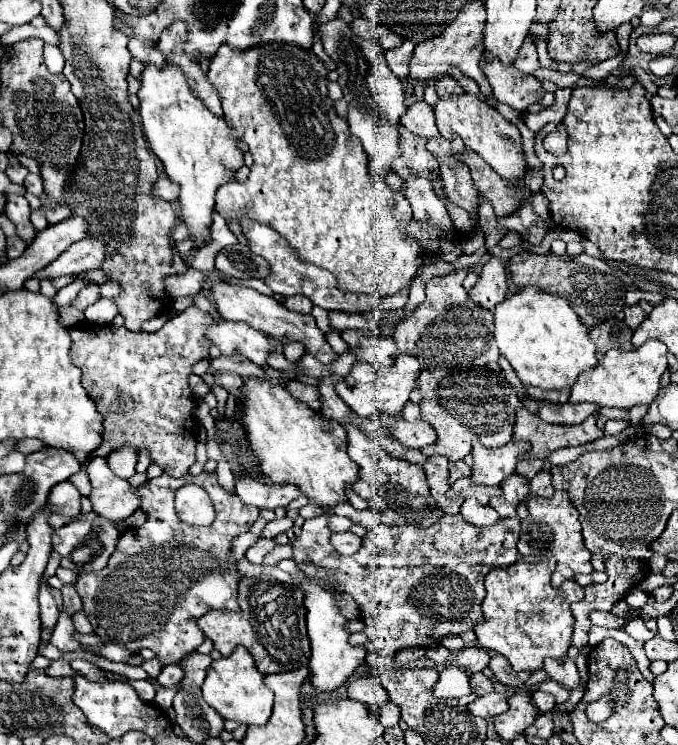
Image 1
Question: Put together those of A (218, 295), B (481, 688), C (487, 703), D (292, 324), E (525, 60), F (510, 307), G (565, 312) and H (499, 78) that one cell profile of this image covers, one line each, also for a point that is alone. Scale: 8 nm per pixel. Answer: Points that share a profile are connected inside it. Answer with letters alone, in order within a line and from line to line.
A D
B
C
E
F G
H

